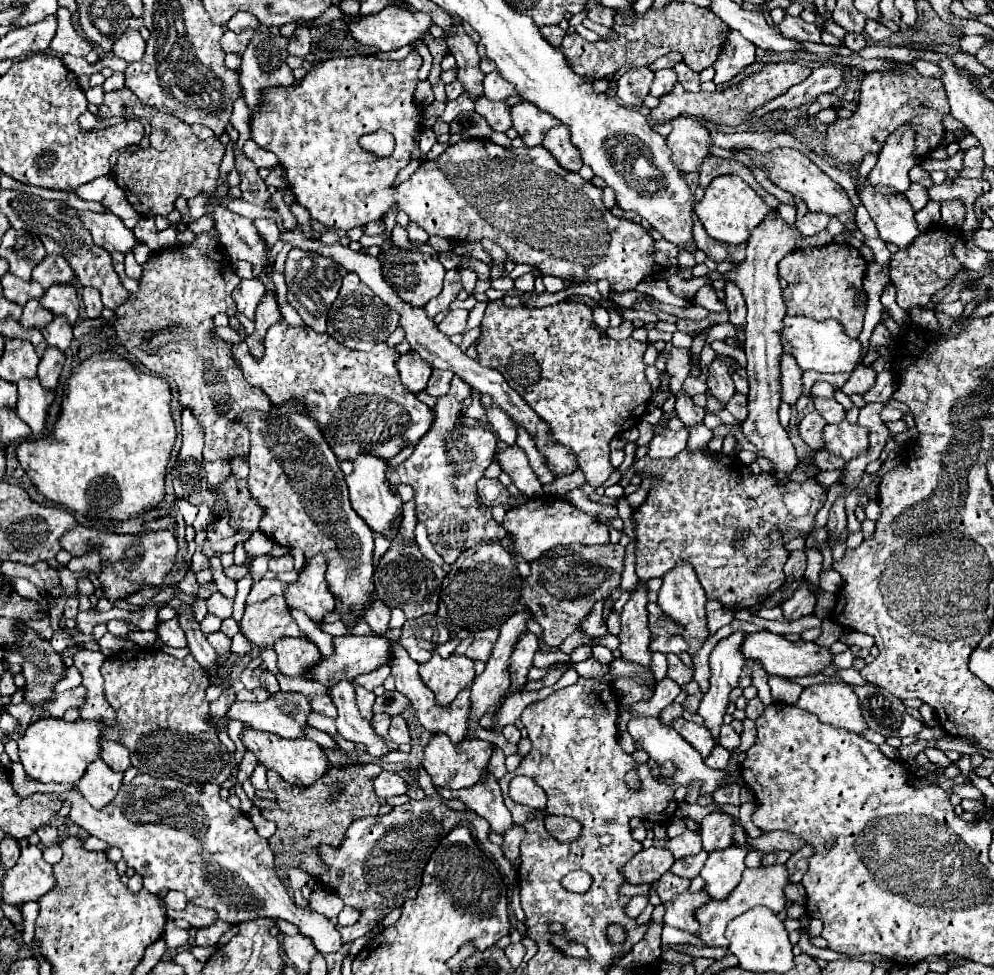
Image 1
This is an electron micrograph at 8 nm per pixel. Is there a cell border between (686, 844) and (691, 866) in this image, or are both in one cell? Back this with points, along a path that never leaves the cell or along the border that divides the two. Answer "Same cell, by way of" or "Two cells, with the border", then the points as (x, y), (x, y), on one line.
Two cells, with the border (675, 860), (696, 856), (698, 855), (698, 853), (700, 853), (700, 851), (703, 850)

